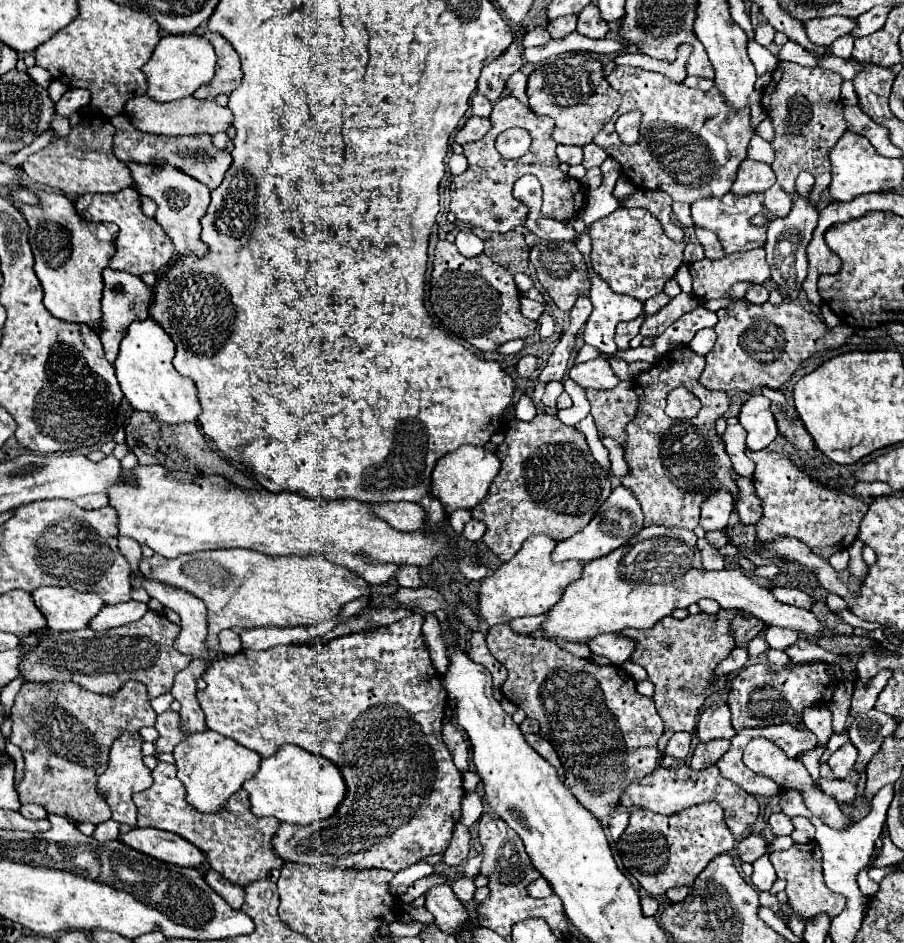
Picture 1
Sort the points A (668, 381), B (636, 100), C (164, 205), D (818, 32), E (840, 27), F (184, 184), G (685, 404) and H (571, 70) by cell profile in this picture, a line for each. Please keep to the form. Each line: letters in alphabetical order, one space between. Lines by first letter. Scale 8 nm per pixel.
A
B
C F
D E
G
H

